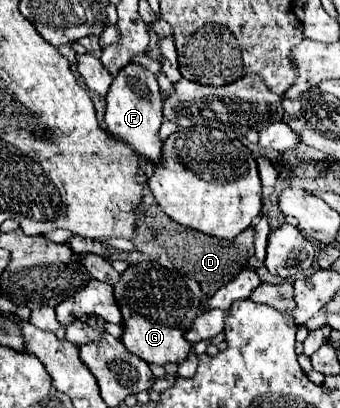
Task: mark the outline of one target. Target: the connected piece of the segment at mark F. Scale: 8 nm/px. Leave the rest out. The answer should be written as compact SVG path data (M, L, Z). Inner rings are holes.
M128 63L118 71L106 95L106 125L114 137L126 141L144 159L152 163L162 161L162 141L158 139L162 125L162 93L154 73L138 63Z

